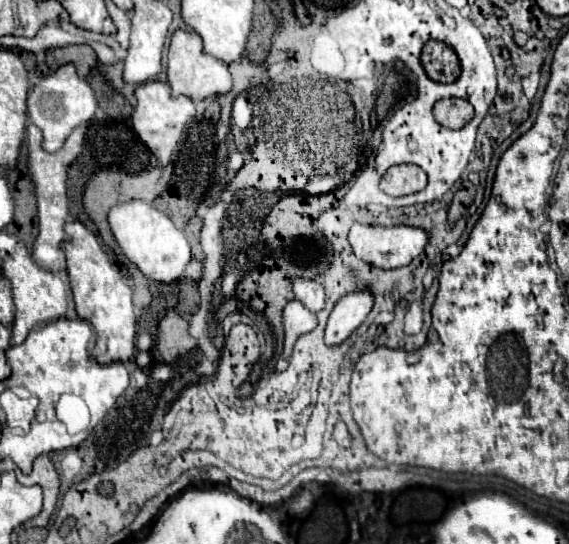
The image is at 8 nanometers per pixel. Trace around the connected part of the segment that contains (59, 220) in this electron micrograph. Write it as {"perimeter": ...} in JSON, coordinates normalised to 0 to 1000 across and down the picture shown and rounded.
{"perimeter":[[[62,230],[47,233],[47,314],[58,336],[58,358],[65,366],[65,399],[69,399],[69,432],[54,454],[54,469],[62,472],[65,487],[76,487],[76,494],[90,494],[90,498],[107,498],[114,494],[114,469],[107,458],[107,447],[114,439],[114,403],[121,395],[121,369],[118,369],[118,347],[114,347],[114,333],[118,333],[118,307],[146,281],[146,256],[149,256],[149,233],[135,233],[114,259],[114,267],[97,278],[97,281],[83,281],[72,270],[72,256],[76,248],[69,244],[69,237],[62,237]]]}

